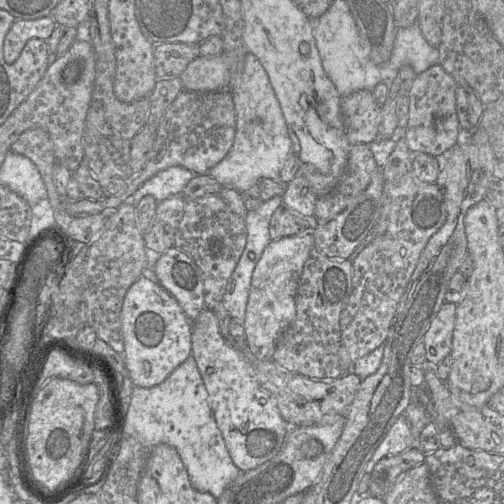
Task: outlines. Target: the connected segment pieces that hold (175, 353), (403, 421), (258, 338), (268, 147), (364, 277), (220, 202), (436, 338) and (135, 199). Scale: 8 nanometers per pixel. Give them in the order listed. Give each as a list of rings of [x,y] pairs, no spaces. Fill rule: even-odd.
[[[151,275],[140,276],[128,289],[121,310],[124,363],[134,386],[161,384],[192,355],[193,322],[178,301]]]
[[[400,415],[368,462],[357,493],[369,493],[372,472],[381,459],[403,453],[413,446],[417,445],[411,425],[405,416]]]
[[[313,231],[270,241],[254,269],[243,327],[247,345],[261,359],[273,359],[280,336],[296,318],[299,280],[314,246]]]
[[[248,53],[246,56],[239,86],[229,90],[236,111],[236,136],[227,156],[208,174],[223,186],[231,186],[240,193],[246,193],[262,178],[280,180],[281,170],[292,152],[292,141],[269,76],[254,54]]]
[[[401,138],[382,167],[384,194],[389,198],[388,225],[384,233],[378,234],[352,263],[352,292],[340,314],[341,343],[351,362],[355,362],[384,345],[398,304],[417,266],[428,240],[445,223],[447,207],[437,184],[418,181],[413,173],[413,155],[406,138]]]
[[[219,194],[186,200],[174,246],[187,253],[200,268],[206,309],[213,310],[223,302],[227,283],[245,249],[246,241],[245,219],[234,213]]]
[[[444,302],[424,335],[426,360],[439,365],[450,355],[456,320],[457,304]]]
[[[182,166],[168,167],[146,180],[127,202],[136,206],[146,195],[152,195],[158,202],[175,195],[182,195],[186,185],[194,176],[196,176],[194,172]]]

